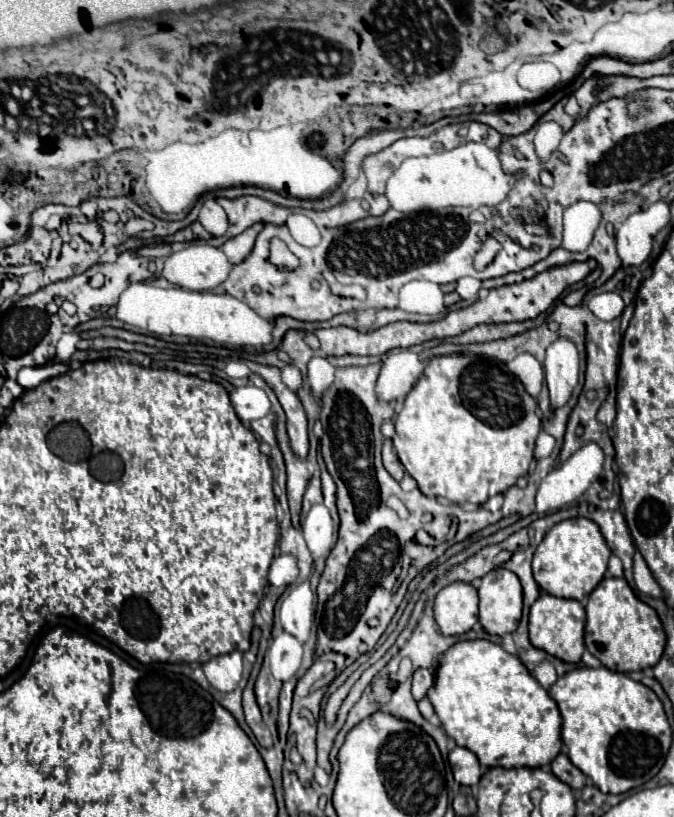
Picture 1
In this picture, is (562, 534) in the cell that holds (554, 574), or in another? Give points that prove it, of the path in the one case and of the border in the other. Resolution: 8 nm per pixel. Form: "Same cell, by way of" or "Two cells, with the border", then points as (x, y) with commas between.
Same cell, by way of (558, 555), (564, 551)

